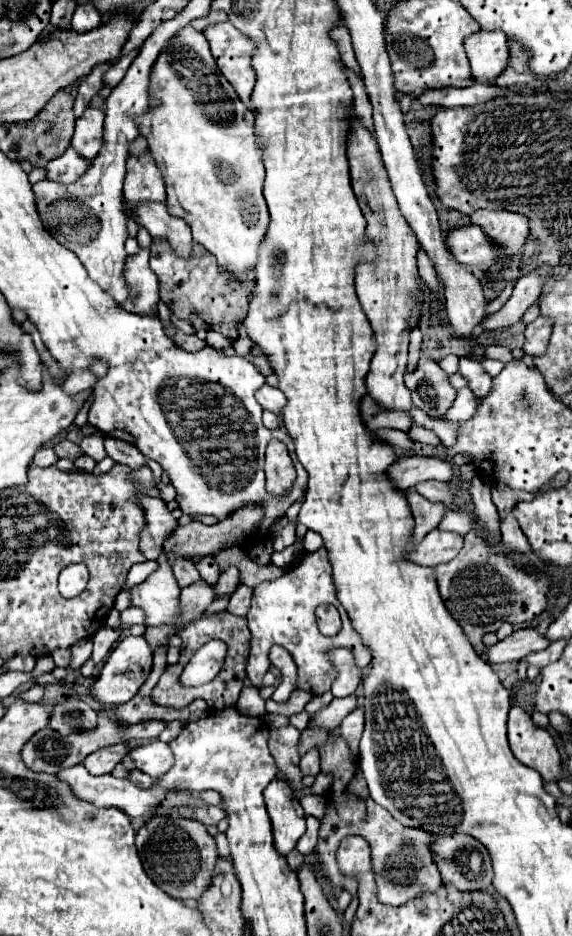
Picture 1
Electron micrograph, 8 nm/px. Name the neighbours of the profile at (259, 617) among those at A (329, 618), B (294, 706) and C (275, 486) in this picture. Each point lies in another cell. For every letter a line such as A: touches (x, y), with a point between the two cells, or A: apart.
A: touches (318, 626)
B: touches (305, 691)
C: apart

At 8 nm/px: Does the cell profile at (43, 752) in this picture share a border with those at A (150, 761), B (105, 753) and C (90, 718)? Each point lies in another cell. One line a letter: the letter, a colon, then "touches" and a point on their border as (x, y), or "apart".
A: touches (146, 740)
B: touches (107, 745)
C: touches (76, 732)

